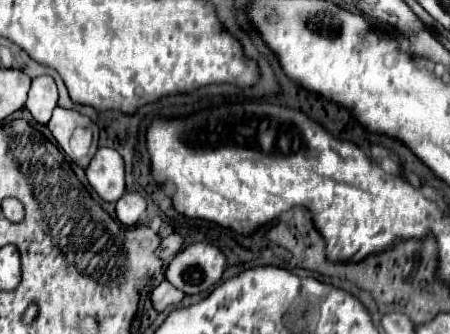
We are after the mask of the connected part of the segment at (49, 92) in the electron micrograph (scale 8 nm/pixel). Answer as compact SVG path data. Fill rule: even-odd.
M44 75L44 77L32 79L26 109L32 113L32 117L38 123L46 125L50 121L50 115L52 115L52 109L56 107L56 101L58 101L58 91L56 91L56 83L52 77Z

